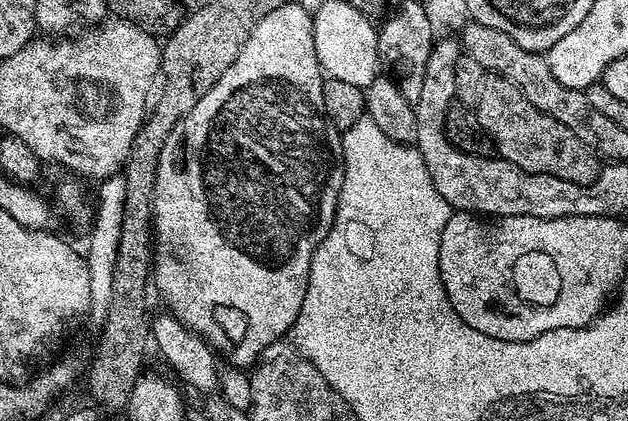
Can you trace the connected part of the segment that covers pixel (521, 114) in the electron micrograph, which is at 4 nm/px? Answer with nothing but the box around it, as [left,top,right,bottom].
[473,75,601,184]

